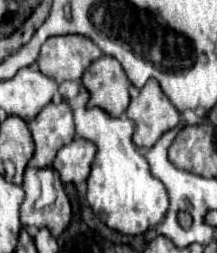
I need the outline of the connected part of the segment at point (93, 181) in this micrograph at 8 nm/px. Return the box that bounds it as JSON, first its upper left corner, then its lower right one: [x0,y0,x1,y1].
[68,90,168,236]

